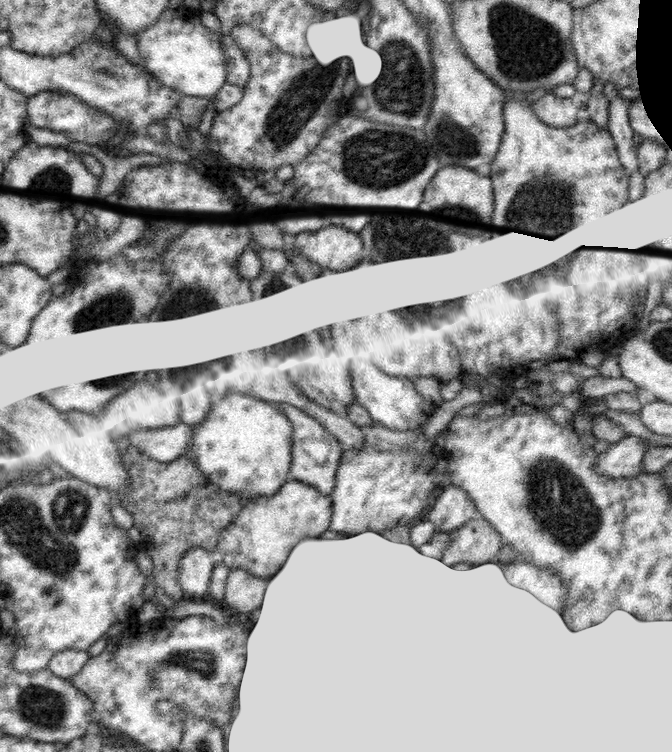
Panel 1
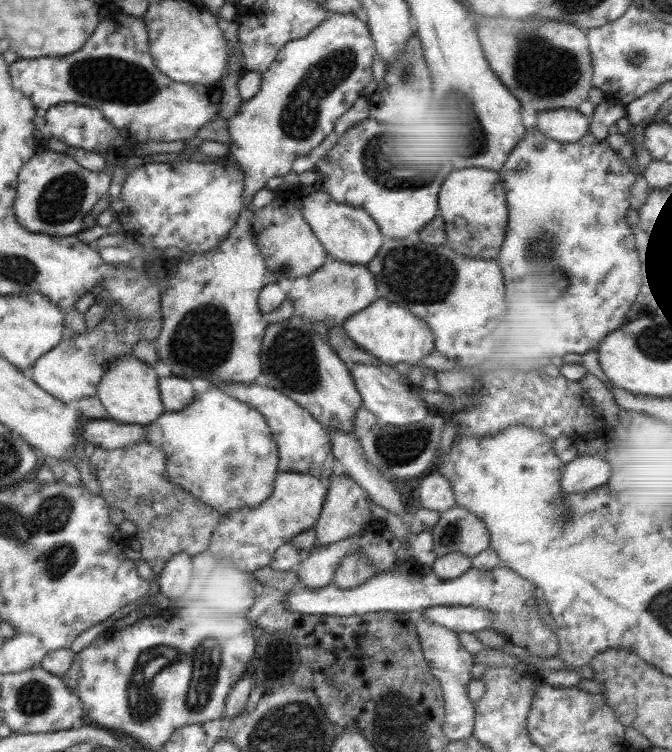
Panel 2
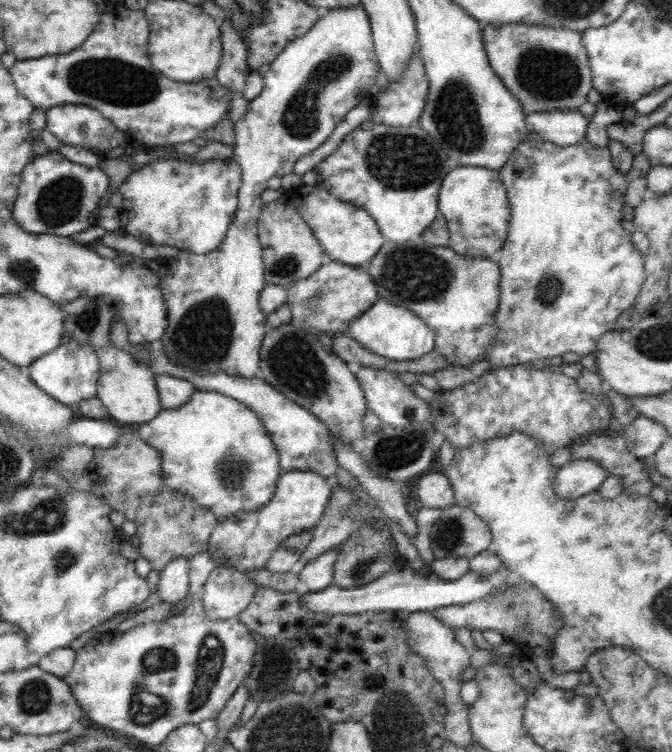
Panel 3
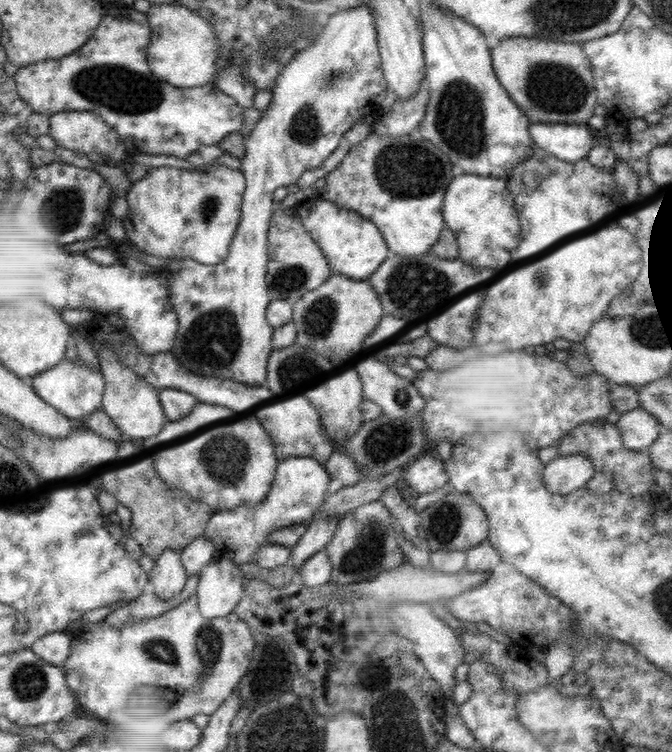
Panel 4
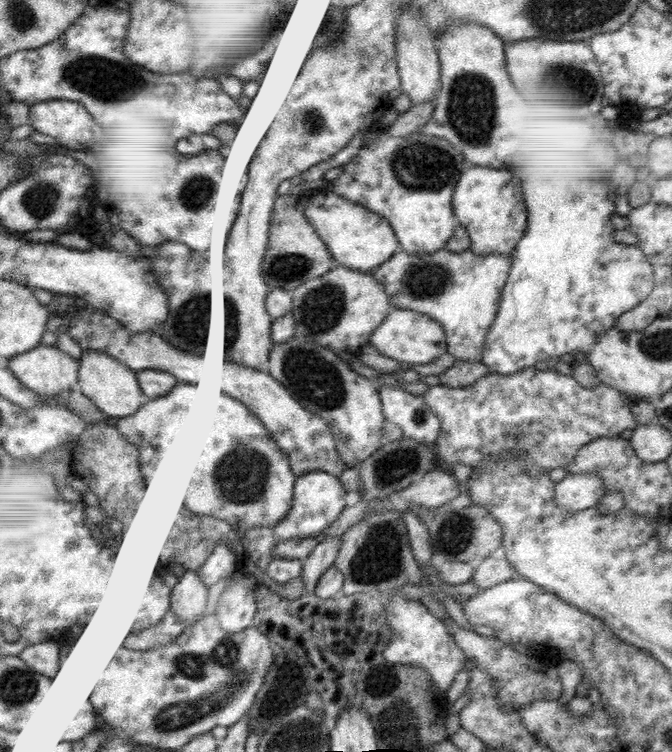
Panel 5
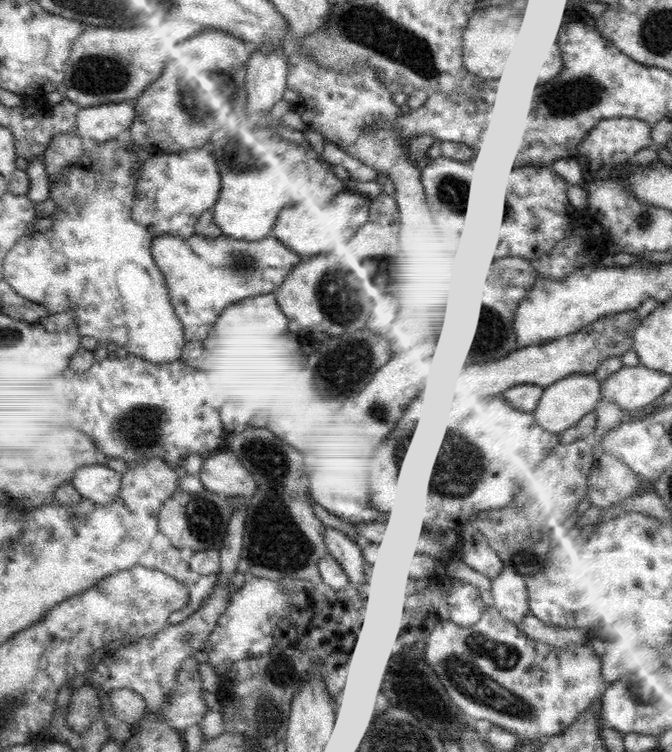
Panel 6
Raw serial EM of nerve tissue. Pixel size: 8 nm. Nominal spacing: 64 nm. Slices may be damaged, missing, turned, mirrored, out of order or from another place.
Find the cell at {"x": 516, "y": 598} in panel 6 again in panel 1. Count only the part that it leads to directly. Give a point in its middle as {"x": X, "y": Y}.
{"x": 196, "y": 568}

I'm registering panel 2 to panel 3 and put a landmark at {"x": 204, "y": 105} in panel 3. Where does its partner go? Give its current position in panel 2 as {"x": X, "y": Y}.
{"x": 204, "y": 105}

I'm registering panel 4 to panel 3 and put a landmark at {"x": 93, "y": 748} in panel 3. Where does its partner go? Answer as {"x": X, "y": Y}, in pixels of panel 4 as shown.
{"x": 88, "y": 738}

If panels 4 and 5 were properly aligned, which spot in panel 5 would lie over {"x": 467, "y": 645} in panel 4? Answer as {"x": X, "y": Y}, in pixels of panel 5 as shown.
{"x": 473, "y": 651}

